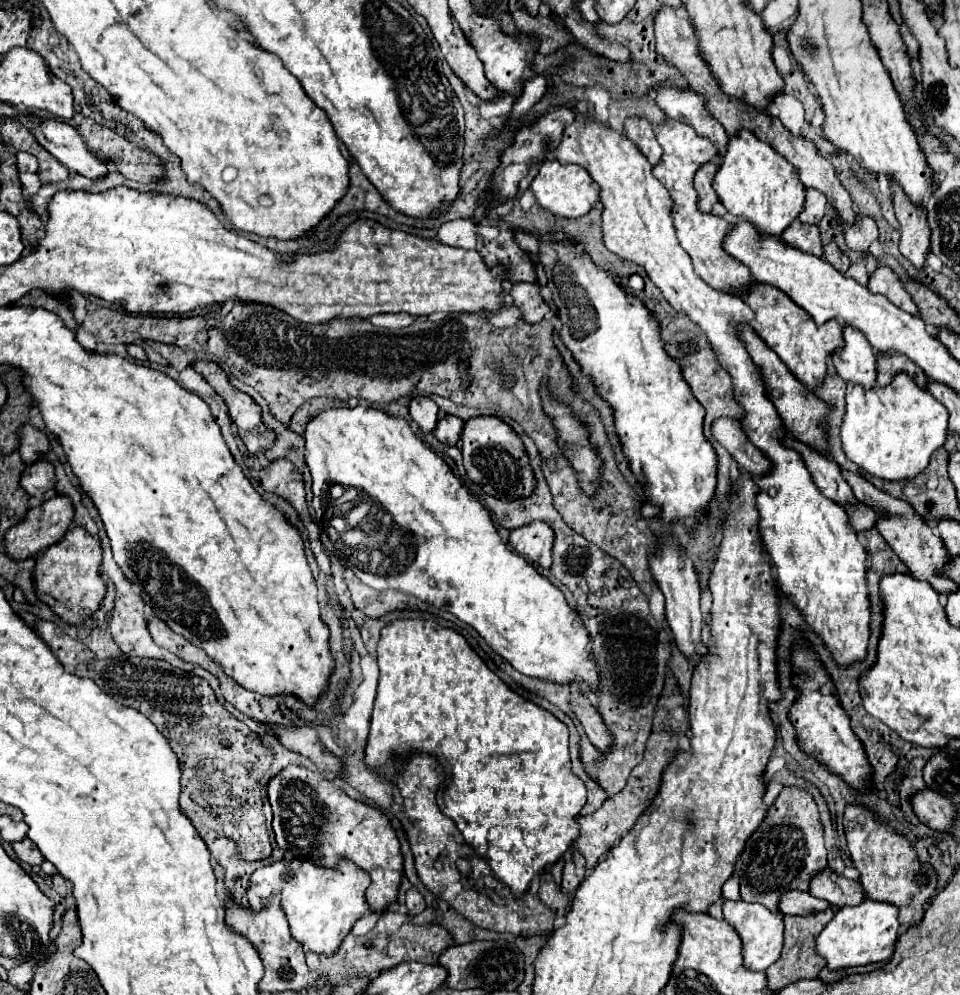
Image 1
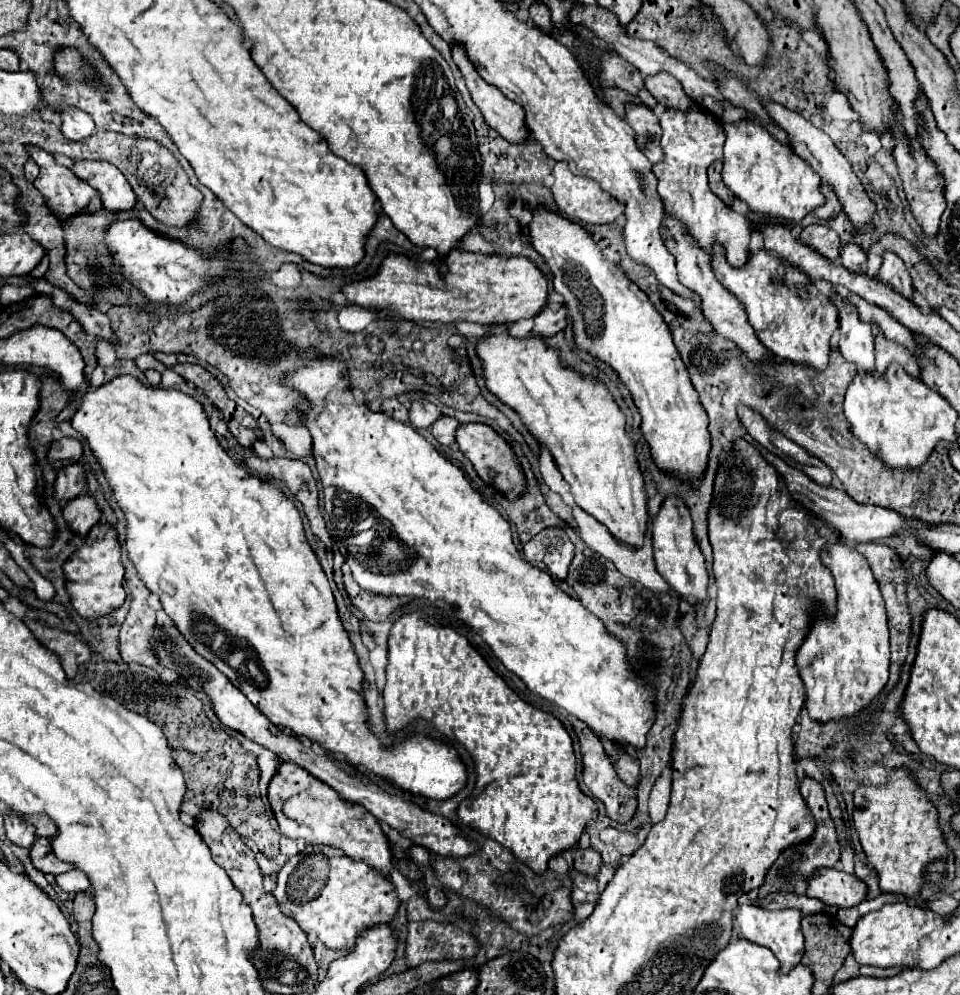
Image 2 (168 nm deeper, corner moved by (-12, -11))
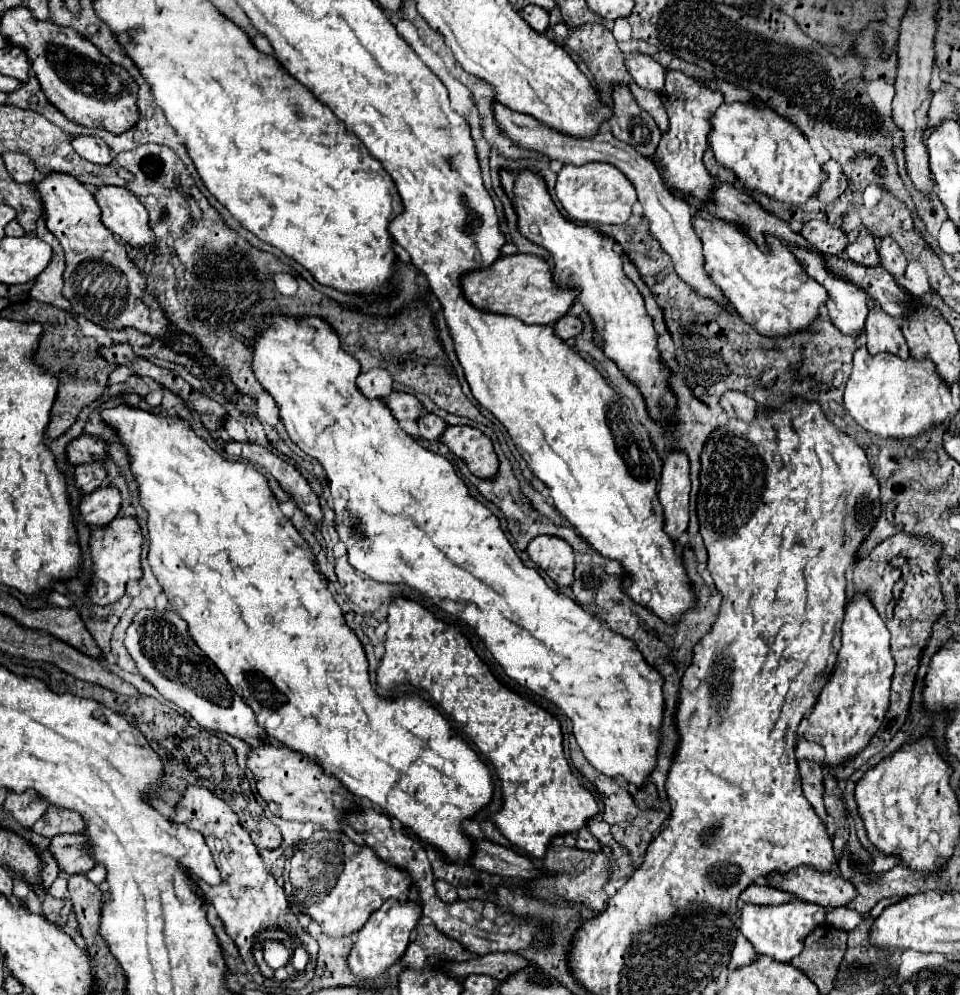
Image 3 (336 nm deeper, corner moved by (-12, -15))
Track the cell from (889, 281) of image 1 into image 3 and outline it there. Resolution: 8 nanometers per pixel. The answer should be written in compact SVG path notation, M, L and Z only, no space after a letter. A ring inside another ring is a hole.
M884 237L880 241L878 255L880 255L880 267L882 269L886 269L888 273L892 273L894 277L904 277L904 271L906 271L908 261L906 261L902 249L896 245L894 239Z

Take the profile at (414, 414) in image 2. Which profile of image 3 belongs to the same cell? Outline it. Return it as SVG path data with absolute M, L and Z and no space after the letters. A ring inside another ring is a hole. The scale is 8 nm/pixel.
M394 391L388 399L386 399L386 405L390 407L392 415L398 419L398 421L404 421L404 419L410 419L410 421L418 421L418 417L422 415L422 403L410 395L410 393L402 393L402 391Z

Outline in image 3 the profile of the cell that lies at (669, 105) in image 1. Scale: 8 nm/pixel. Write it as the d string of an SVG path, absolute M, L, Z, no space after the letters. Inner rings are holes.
M628 55L626 57L626 67L634 79L634 83L642 89L660 93L664 87L664 75L666 69L656 63L652 57L648 55Z

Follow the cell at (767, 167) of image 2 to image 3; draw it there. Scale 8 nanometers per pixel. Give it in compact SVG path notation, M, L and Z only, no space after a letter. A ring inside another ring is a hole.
M746 103L720 105L712 119L710 147L716 161L730 169L746 187L788 205L804 205L822 187L826 173L814 157L808 139L770 107Z

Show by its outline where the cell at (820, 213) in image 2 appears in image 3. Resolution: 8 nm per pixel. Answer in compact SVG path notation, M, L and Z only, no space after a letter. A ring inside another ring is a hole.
M828 161L828 163L824 165L824 171L826 171L828 179L826 179L824 185L820 187L818 199L820 199L822 203L826 203L826 205L832 205L832 203L836 203L838 197L846 191L848 179L846 179L846 175L842 173L842 169L840 169L840 165L838 165L836 161Z

